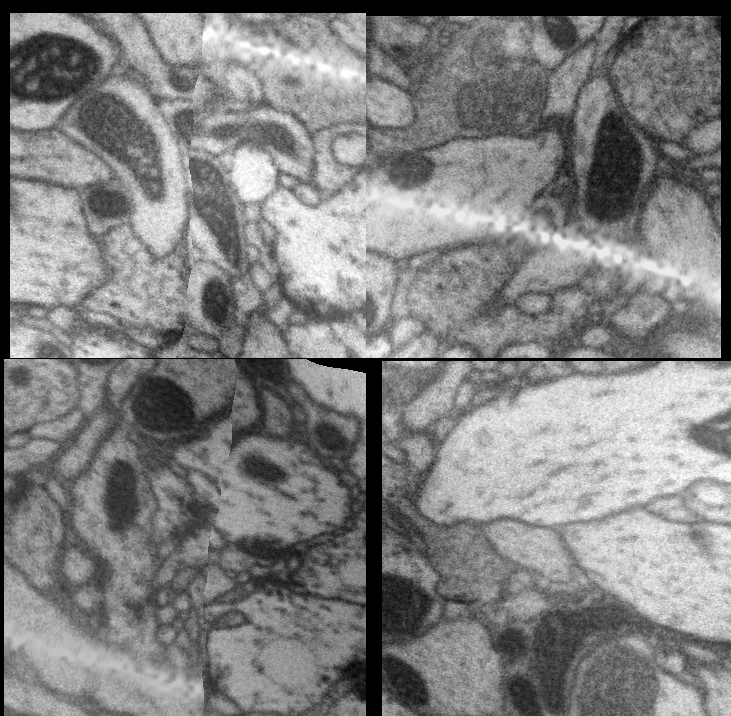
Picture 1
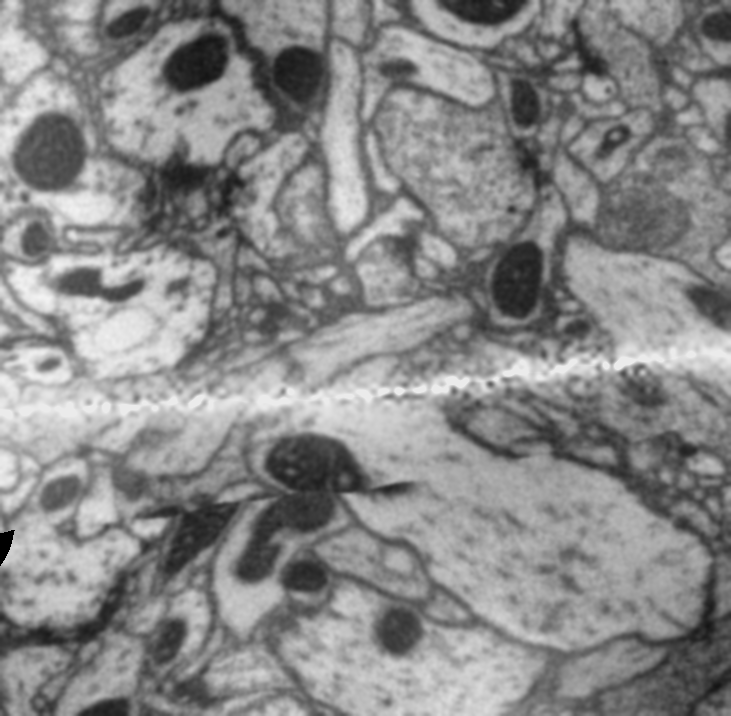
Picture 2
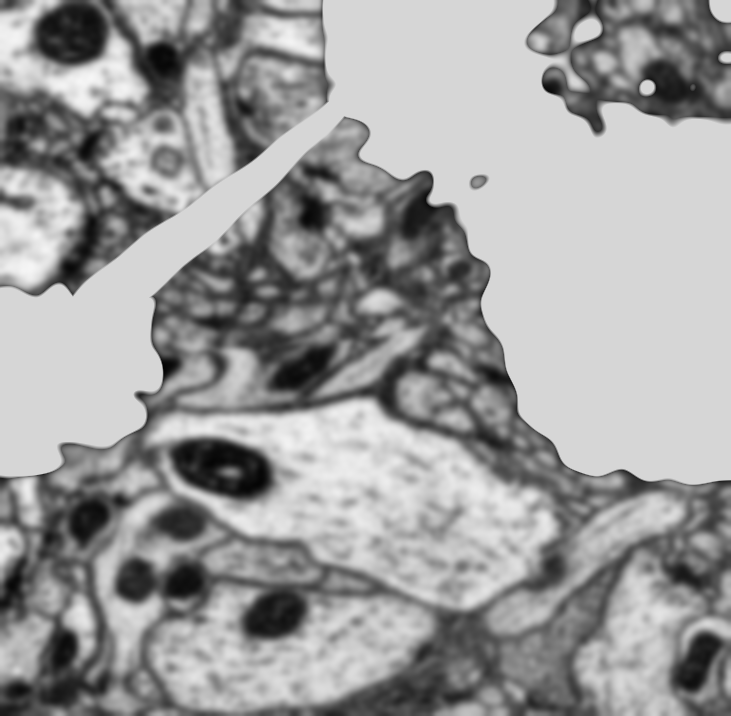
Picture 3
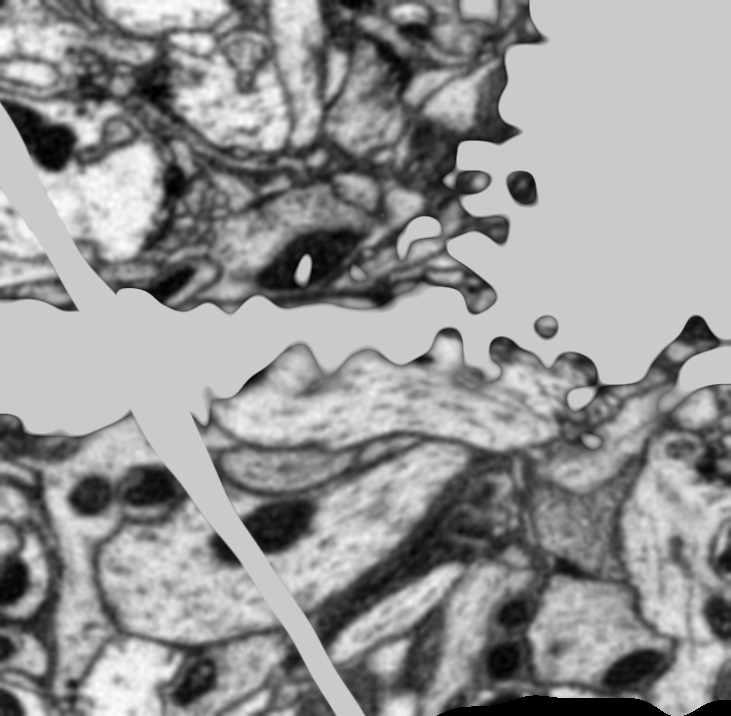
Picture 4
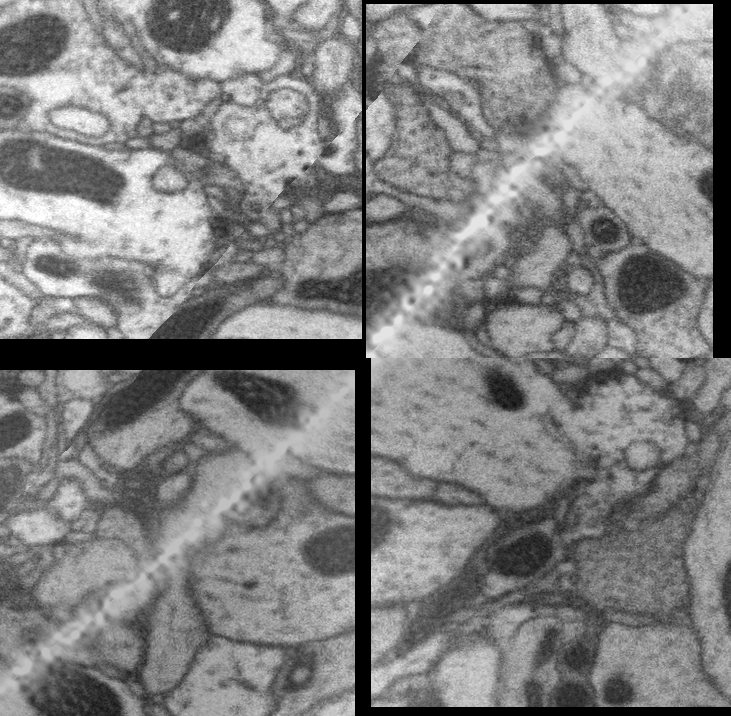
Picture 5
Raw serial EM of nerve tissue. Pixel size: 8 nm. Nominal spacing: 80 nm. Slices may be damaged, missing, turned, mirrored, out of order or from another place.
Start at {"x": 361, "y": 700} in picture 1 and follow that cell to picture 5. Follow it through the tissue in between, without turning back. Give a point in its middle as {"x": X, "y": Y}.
{"x": 127, "y": 285}

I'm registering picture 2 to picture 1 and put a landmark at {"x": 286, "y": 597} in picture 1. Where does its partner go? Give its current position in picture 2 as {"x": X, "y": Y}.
{"x": 147, "y": 258}

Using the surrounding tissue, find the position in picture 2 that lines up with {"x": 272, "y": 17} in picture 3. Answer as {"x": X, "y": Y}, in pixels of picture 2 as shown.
{"x": 423, "y": 41}

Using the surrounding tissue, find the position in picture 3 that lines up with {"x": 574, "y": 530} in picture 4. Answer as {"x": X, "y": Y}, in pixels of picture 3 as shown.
{"x": 543, "y": 658}

